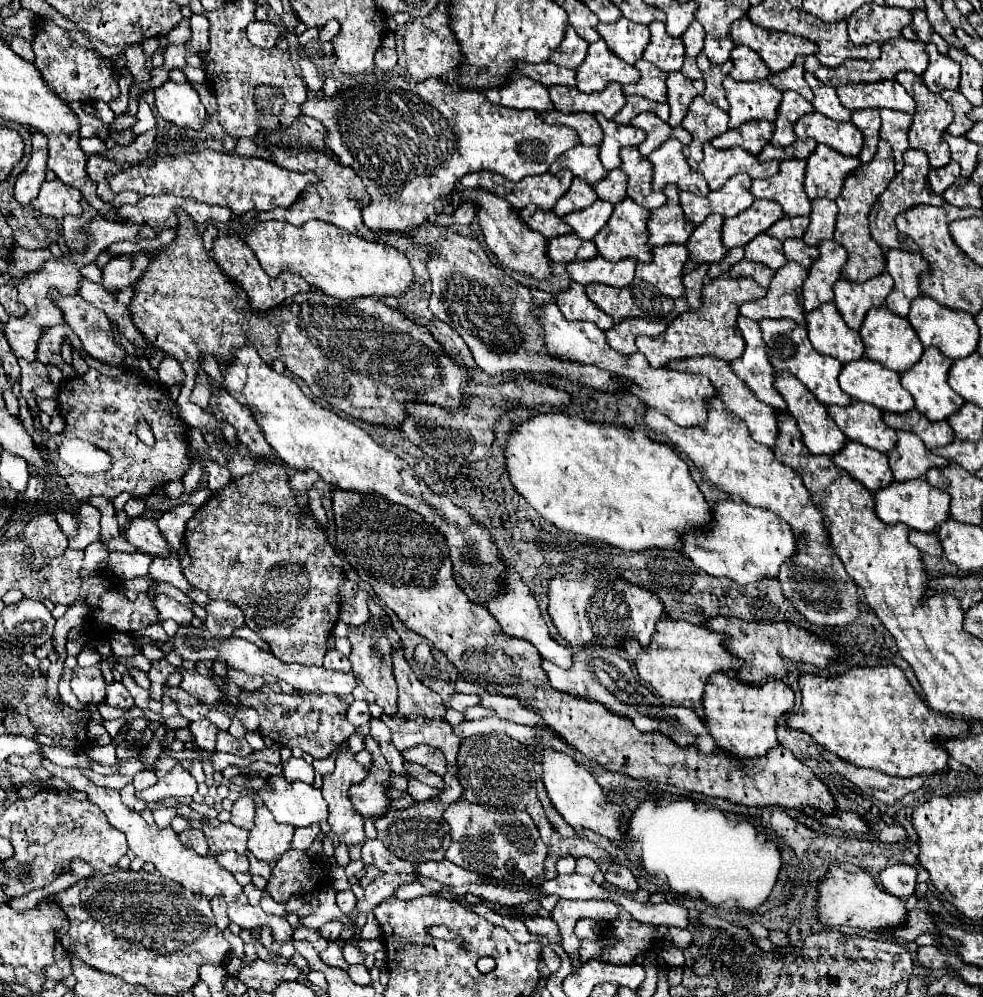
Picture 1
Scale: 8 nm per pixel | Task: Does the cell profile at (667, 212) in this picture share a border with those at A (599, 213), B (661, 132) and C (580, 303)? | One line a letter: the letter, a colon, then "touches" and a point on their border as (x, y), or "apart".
A: apart
B: apart
C: apart

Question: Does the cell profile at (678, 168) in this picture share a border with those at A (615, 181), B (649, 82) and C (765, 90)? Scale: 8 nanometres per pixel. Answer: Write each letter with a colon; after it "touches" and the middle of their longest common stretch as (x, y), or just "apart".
A: apart
B: apart
C: apart

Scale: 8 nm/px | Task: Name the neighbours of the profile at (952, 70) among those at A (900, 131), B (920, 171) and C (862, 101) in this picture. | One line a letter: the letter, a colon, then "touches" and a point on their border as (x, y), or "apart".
A: apart
B: apart
C: apart

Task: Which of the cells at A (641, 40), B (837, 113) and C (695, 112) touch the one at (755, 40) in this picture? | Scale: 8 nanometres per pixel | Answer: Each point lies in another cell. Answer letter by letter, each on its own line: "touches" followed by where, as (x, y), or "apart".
A: apart
B: apart
C: apart

